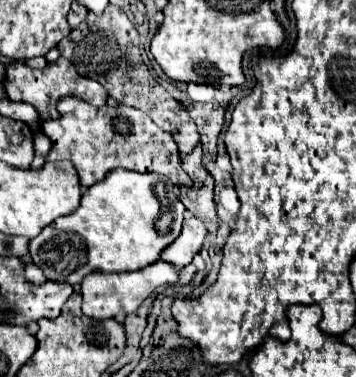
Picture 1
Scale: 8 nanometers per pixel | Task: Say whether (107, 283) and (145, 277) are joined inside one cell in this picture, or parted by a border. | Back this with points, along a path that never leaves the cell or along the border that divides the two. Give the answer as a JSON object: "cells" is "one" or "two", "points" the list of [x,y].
{"cells":"one","points":[[125,285]]}

